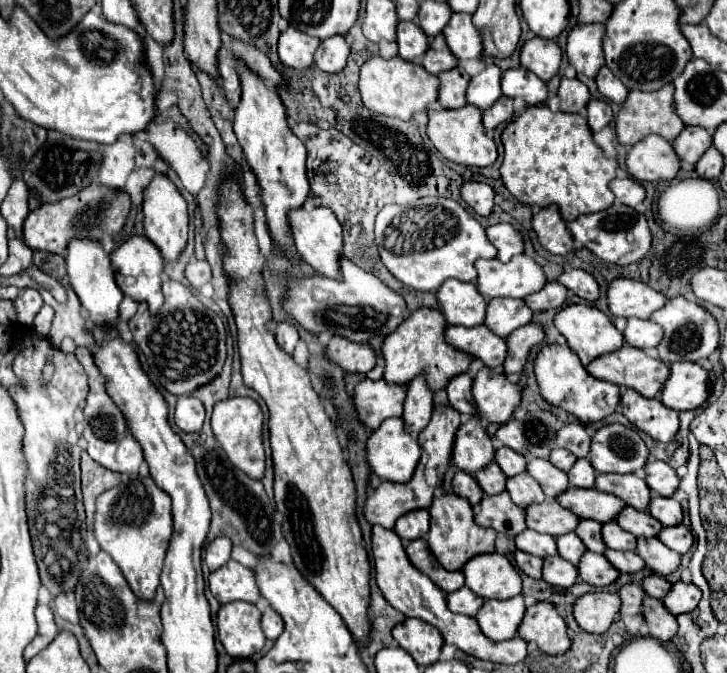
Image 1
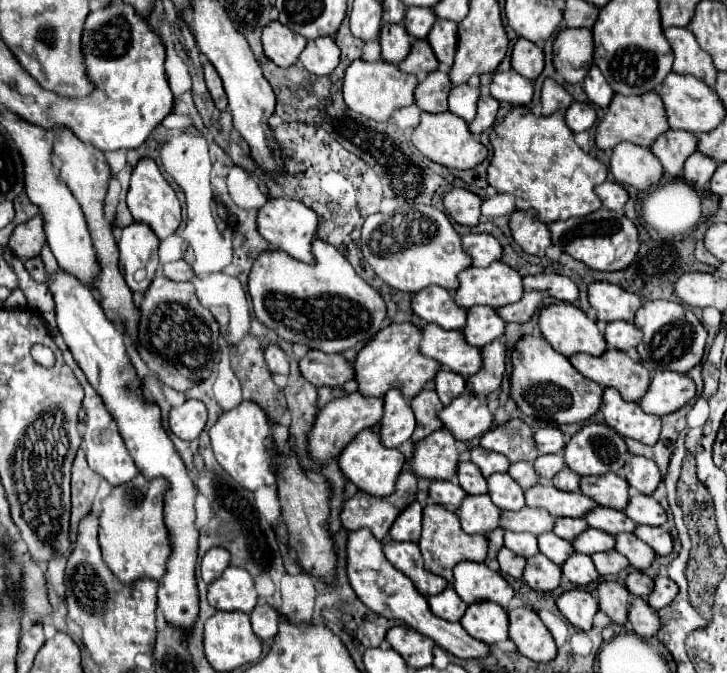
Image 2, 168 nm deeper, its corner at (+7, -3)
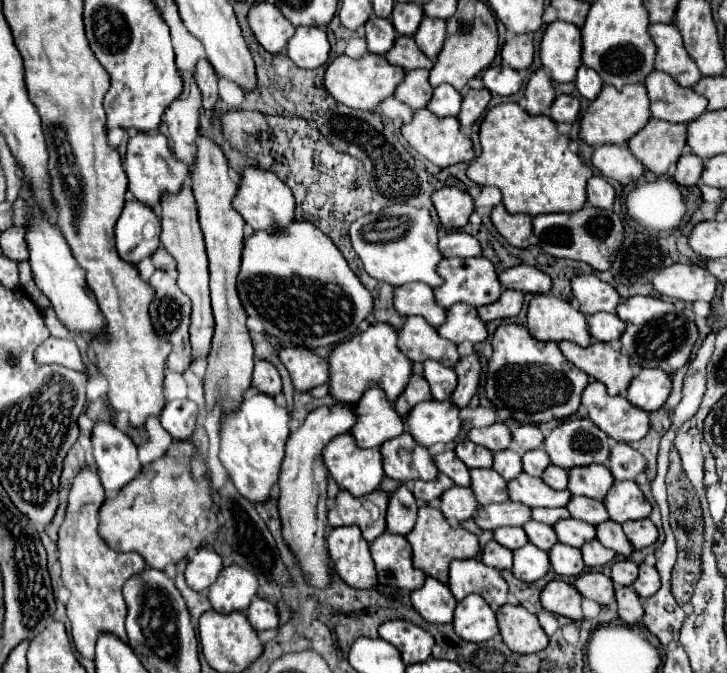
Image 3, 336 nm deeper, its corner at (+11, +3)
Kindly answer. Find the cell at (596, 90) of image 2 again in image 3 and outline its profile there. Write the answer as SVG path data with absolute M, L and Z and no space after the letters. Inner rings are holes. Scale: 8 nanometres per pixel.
M580 66L578 74L576 74L576 88L578 92L586 98L586 100L594 100L600 94L600 88L604 86L604 82L600 80L600 76L588 68L588 66Z

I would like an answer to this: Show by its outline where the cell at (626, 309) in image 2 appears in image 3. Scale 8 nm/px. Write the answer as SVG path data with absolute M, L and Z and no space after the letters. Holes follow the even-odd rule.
M578 274L572 278L572 294L580 302L580 312L584 316L596 312L616 312L620 294L606 282L598 280L594 274Z

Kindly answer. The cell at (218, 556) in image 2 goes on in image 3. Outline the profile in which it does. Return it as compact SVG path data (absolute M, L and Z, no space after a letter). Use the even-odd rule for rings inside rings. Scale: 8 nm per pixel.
M202 548L192 556L192 560L186 566L186 584L194 592L206 592L208 586L216 582L220 570L220 556L210 548Z

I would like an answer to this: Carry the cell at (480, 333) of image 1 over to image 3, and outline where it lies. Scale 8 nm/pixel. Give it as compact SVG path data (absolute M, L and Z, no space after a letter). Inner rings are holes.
M408 316L398 332L398 348L412 362L436 360L454 368L460 360L456 344L436 336L436 328L424 324L420 316Z

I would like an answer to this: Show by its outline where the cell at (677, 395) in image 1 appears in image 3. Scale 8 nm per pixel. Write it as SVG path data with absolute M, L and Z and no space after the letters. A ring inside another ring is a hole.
M660 368L642 370L628 386L626 398L632 402L632 406L654 412L660 406L664 406L668 394L670 394L670 378L666 372L658 372Z

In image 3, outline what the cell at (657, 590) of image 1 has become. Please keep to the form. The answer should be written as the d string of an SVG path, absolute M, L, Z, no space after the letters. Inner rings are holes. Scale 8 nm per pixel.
M618 560L612 566L612 574L614 574L614 584L624 584L630 586L632 580L636 578L638 566L632 560Z

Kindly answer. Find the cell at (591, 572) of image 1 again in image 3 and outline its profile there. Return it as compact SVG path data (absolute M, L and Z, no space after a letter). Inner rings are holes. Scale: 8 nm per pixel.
M554 544L548 550L548 558L550 558L550 566L560 576L578 576L584 572L584 562L582 562L580 550L574 546Z

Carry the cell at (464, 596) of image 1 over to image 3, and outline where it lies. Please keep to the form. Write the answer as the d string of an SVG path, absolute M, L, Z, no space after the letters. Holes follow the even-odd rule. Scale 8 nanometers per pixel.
M426 578L424 586L410 594L412 608L432 624L448 624L454 616L456 600L450 588L436 578Z

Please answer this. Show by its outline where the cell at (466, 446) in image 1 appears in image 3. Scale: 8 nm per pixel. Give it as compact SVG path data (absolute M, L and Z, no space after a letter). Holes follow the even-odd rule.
M408 432L384 442L378 450L382 454L384 474L392 480L410 482L410 480L432 480L438 476L430 452L414 444Z

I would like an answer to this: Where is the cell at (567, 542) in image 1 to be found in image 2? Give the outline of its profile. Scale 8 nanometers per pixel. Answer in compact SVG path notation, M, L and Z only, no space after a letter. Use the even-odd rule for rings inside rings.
M548 532L548 534L542 534L538 536L538 548L544 556L548 556L554 564L562 566L566 562L566 558L570 554L574 554L574 546L572 542L564 542L562 538L558 538L556 534Z

